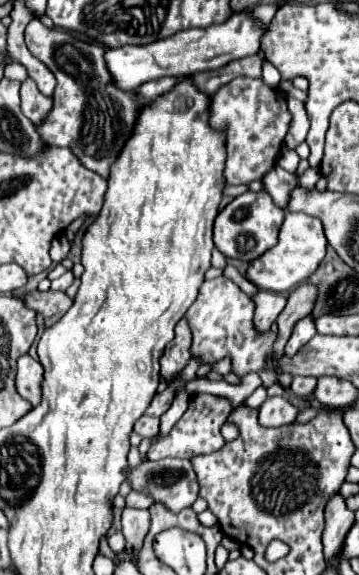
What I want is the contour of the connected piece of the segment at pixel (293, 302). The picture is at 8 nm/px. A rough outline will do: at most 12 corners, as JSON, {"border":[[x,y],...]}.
{"border":[[300,283],[276,319],[276,357],[284,353],[296,321],[312,313],[316,285]]}

